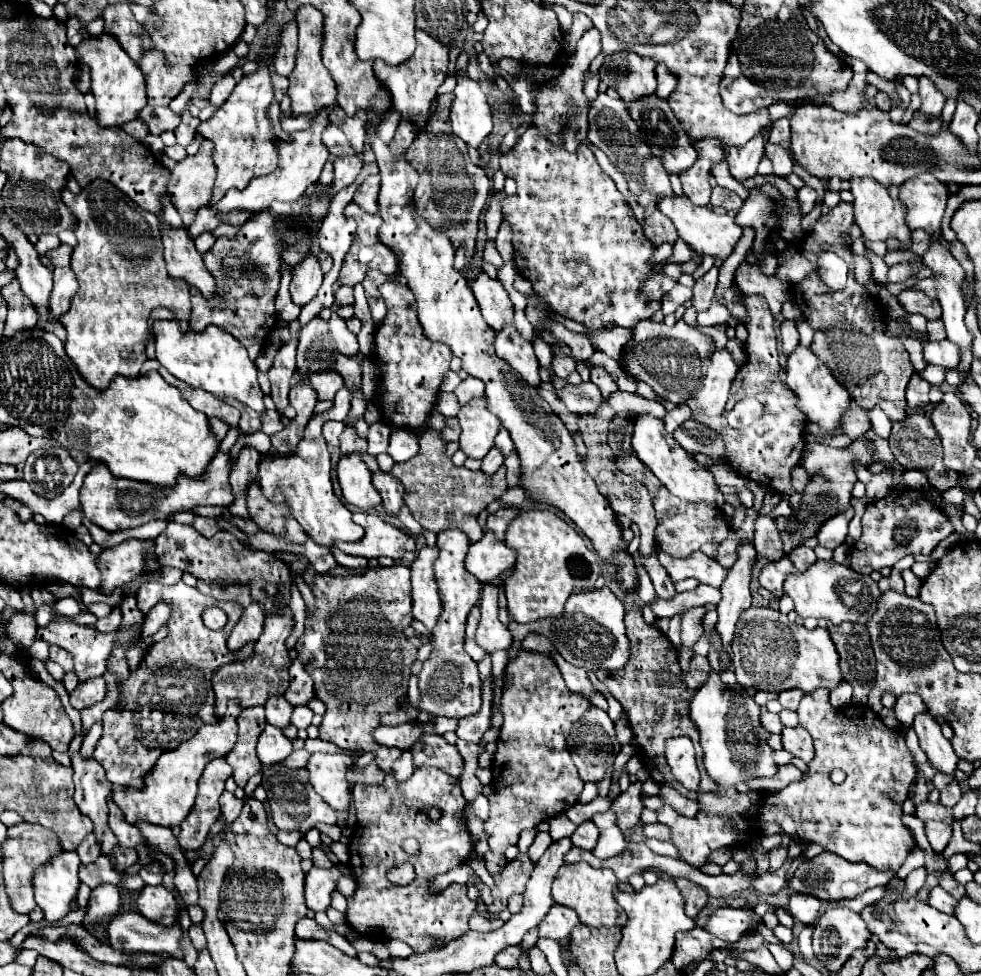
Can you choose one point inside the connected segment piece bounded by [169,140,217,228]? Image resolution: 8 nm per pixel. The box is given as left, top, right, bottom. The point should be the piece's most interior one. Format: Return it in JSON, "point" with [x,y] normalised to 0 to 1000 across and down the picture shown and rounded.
{"point":[196,184]}

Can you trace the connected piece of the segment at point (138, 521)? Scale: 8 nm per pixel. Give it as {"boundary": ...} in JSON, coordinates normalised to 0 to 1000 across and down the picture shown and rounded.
{"boundary":[[[221,465],[209,480],[205,490],[180,488],[178,498],[160,500],[152,494],[138,494],[129,490],[117,490],[105,473],[97,473],[95,482],[87,488],[83,498],[83,523],[89,533],[109,545],[119,545],[136,539],[150,537],[154,533],[172,533],[178,525],[199,523],[203,518],[233,518],[238,514],[233,498],[233,465]]]}

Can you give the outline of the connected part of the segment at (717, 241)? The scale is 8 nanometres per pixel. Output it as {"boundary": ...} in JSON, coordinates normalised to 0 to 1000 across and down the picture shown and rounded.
{"boundary":[[[680,201],[680,203],[672,203],[670,205],[670,215],[674,215],[690,234],[692,244],[696,248],[700,248],[702,252],[706,252],[706,256],[723,260],[723,262],[733,262],[733,264],[741,264],[751,246],[755,244],[755,234],[749,230],[749,225],[741,219],[729,219],[725,213],[719,211],[708,211],[700,201]]]}

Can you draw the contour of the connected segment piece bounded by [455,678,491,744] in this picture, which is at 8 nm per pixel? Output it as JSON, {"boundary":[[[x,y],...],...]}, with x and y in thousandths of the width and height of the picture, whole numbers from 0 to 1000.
{"boundary":[[[501,695],[494,699],[492,705],[492,721],[490,727],[486,732],[480,732],[472,738],[468,738],[468,746],[466,746],[466,754],[476,758],[476,760],[488,760],[494,752],[494,748],[498,746],[498,734],[501,734]]]}

